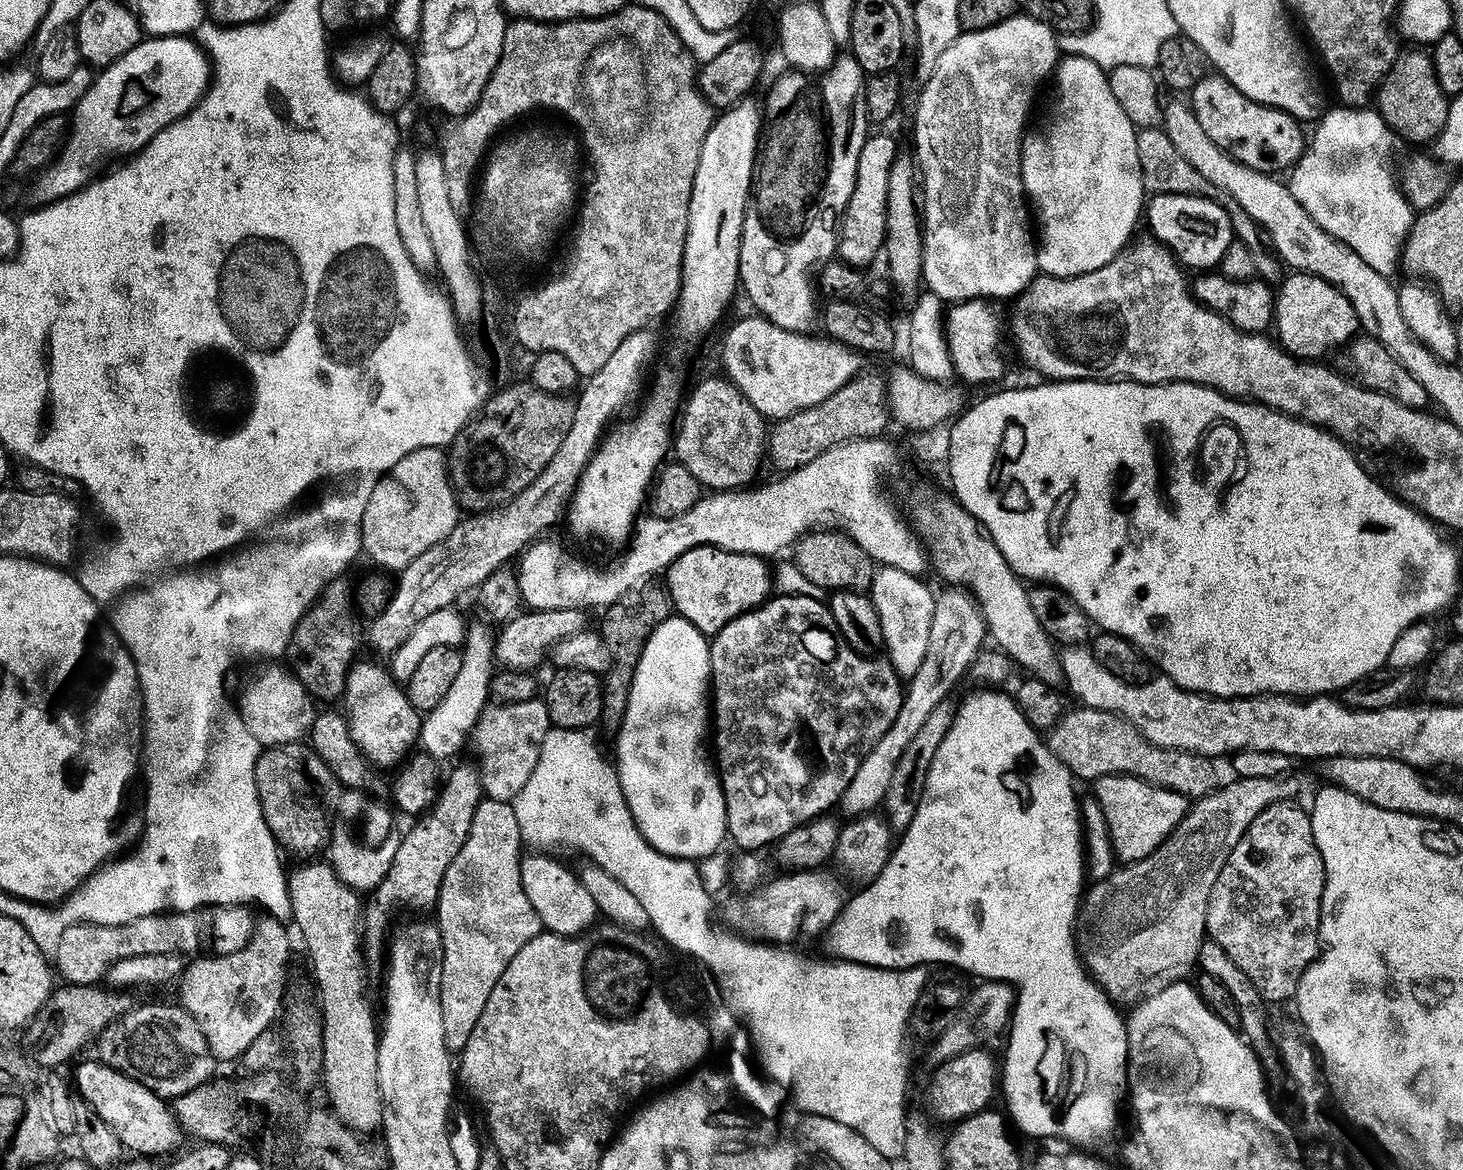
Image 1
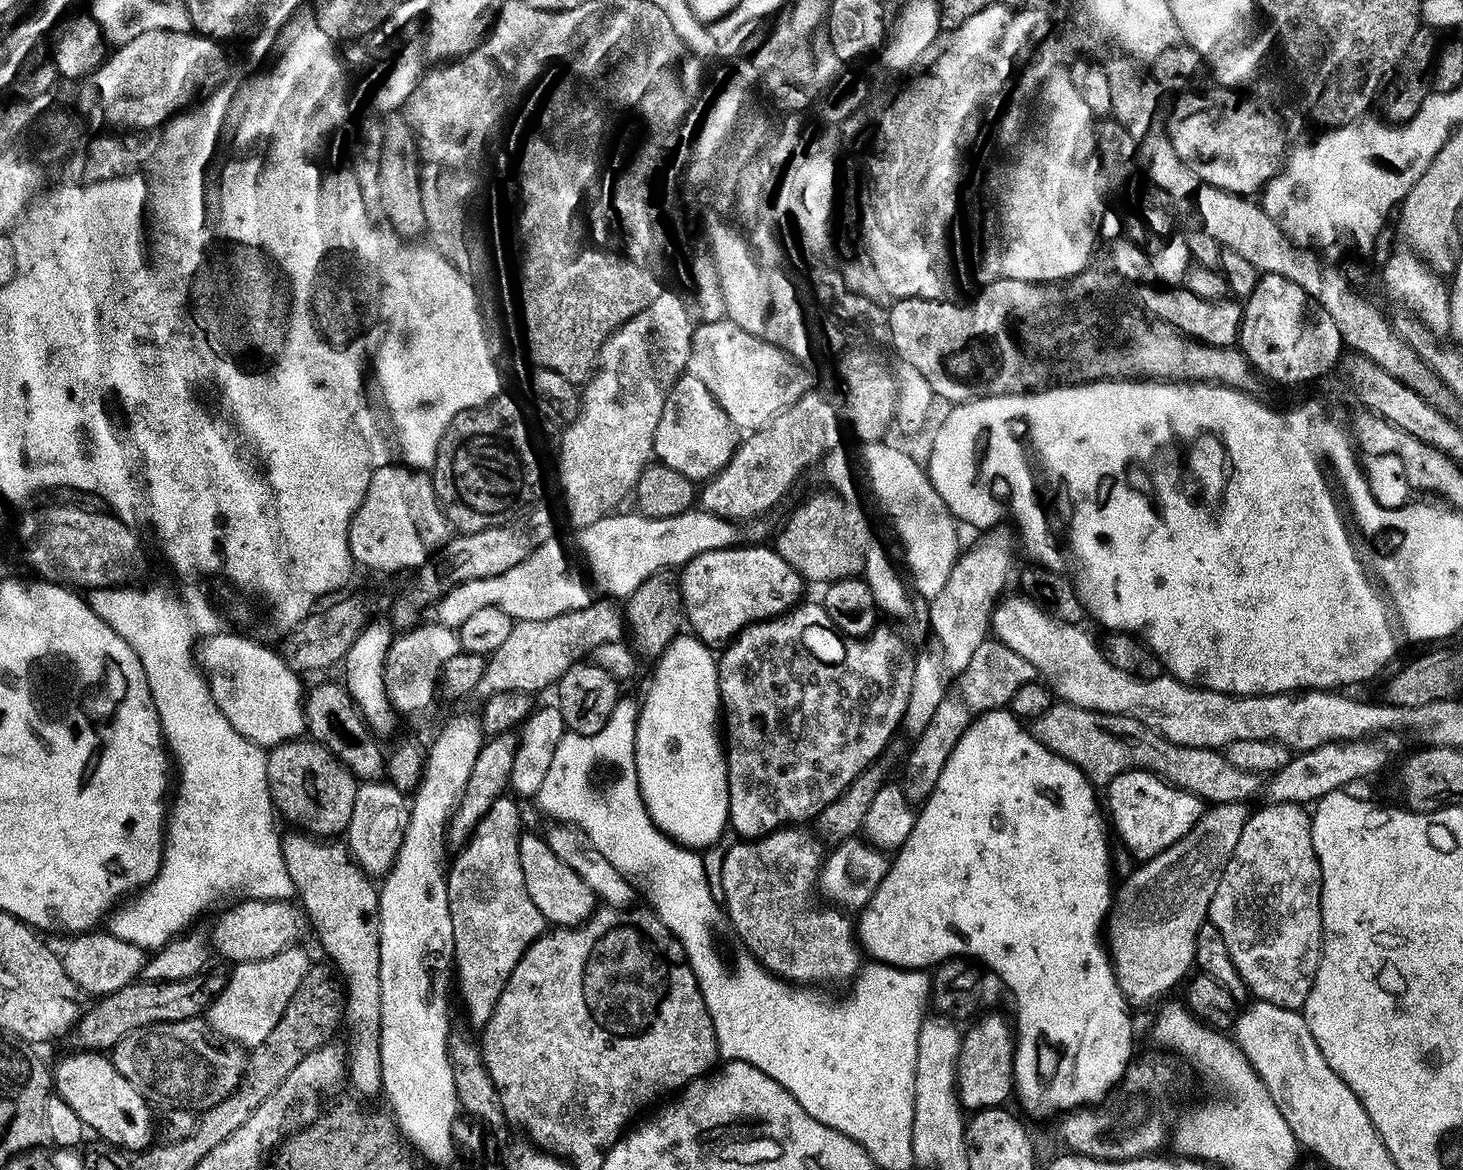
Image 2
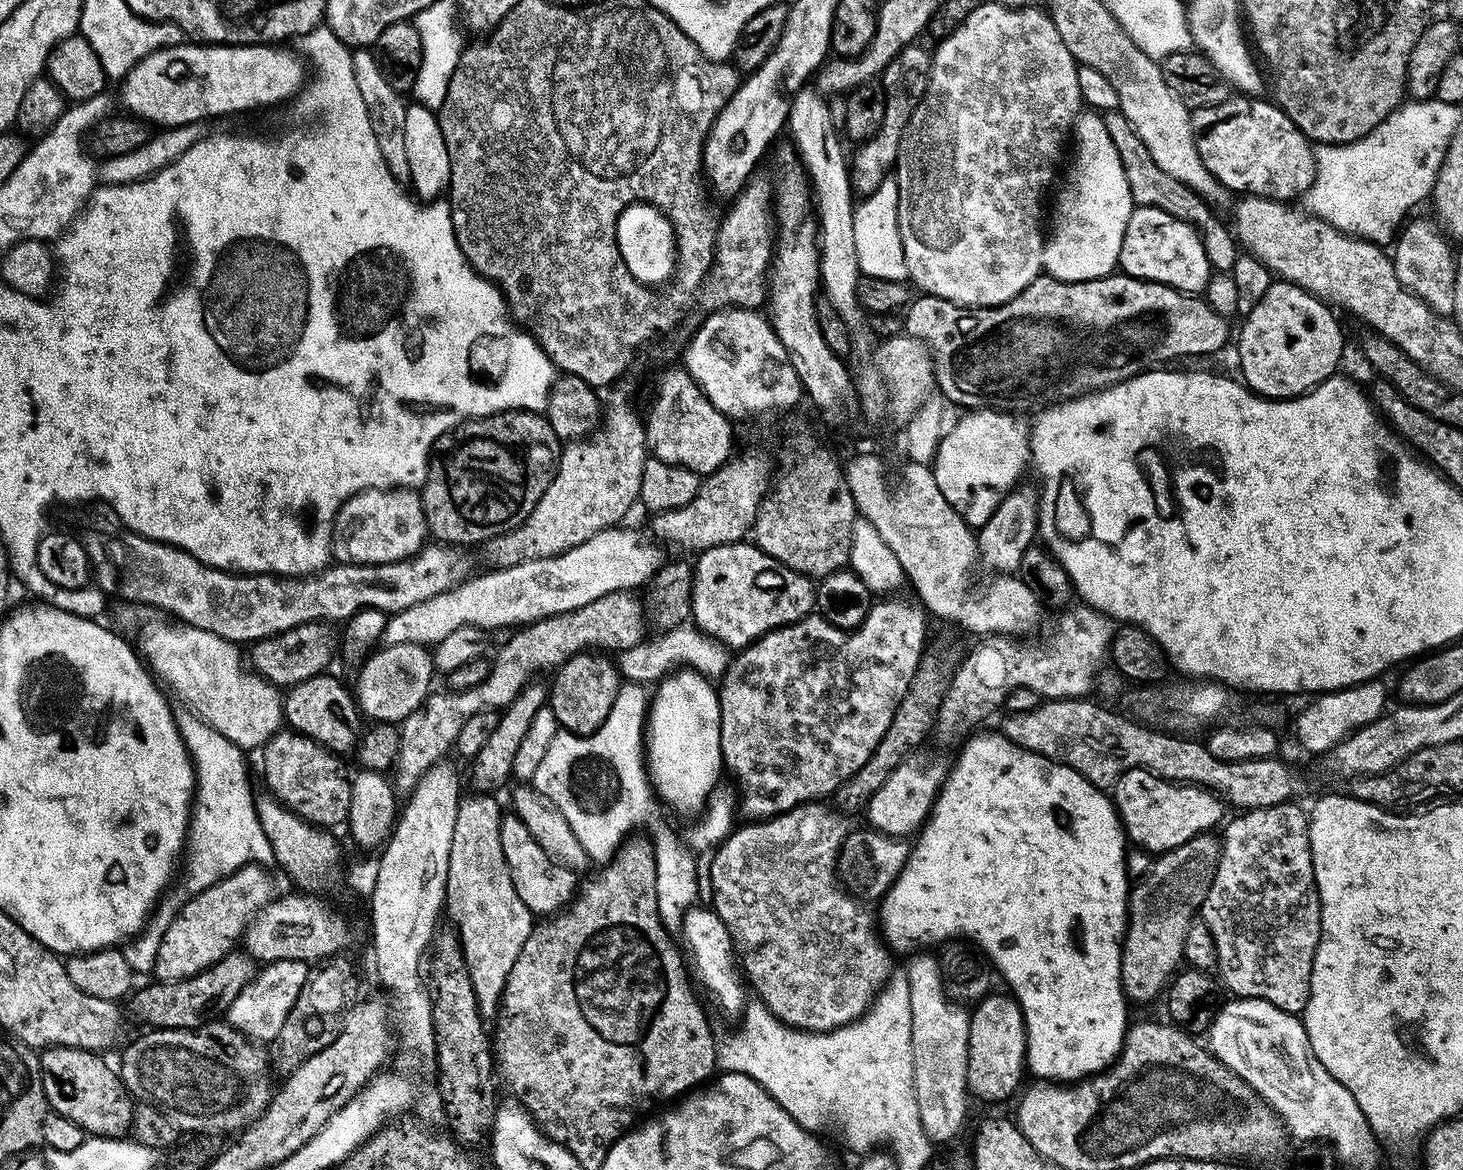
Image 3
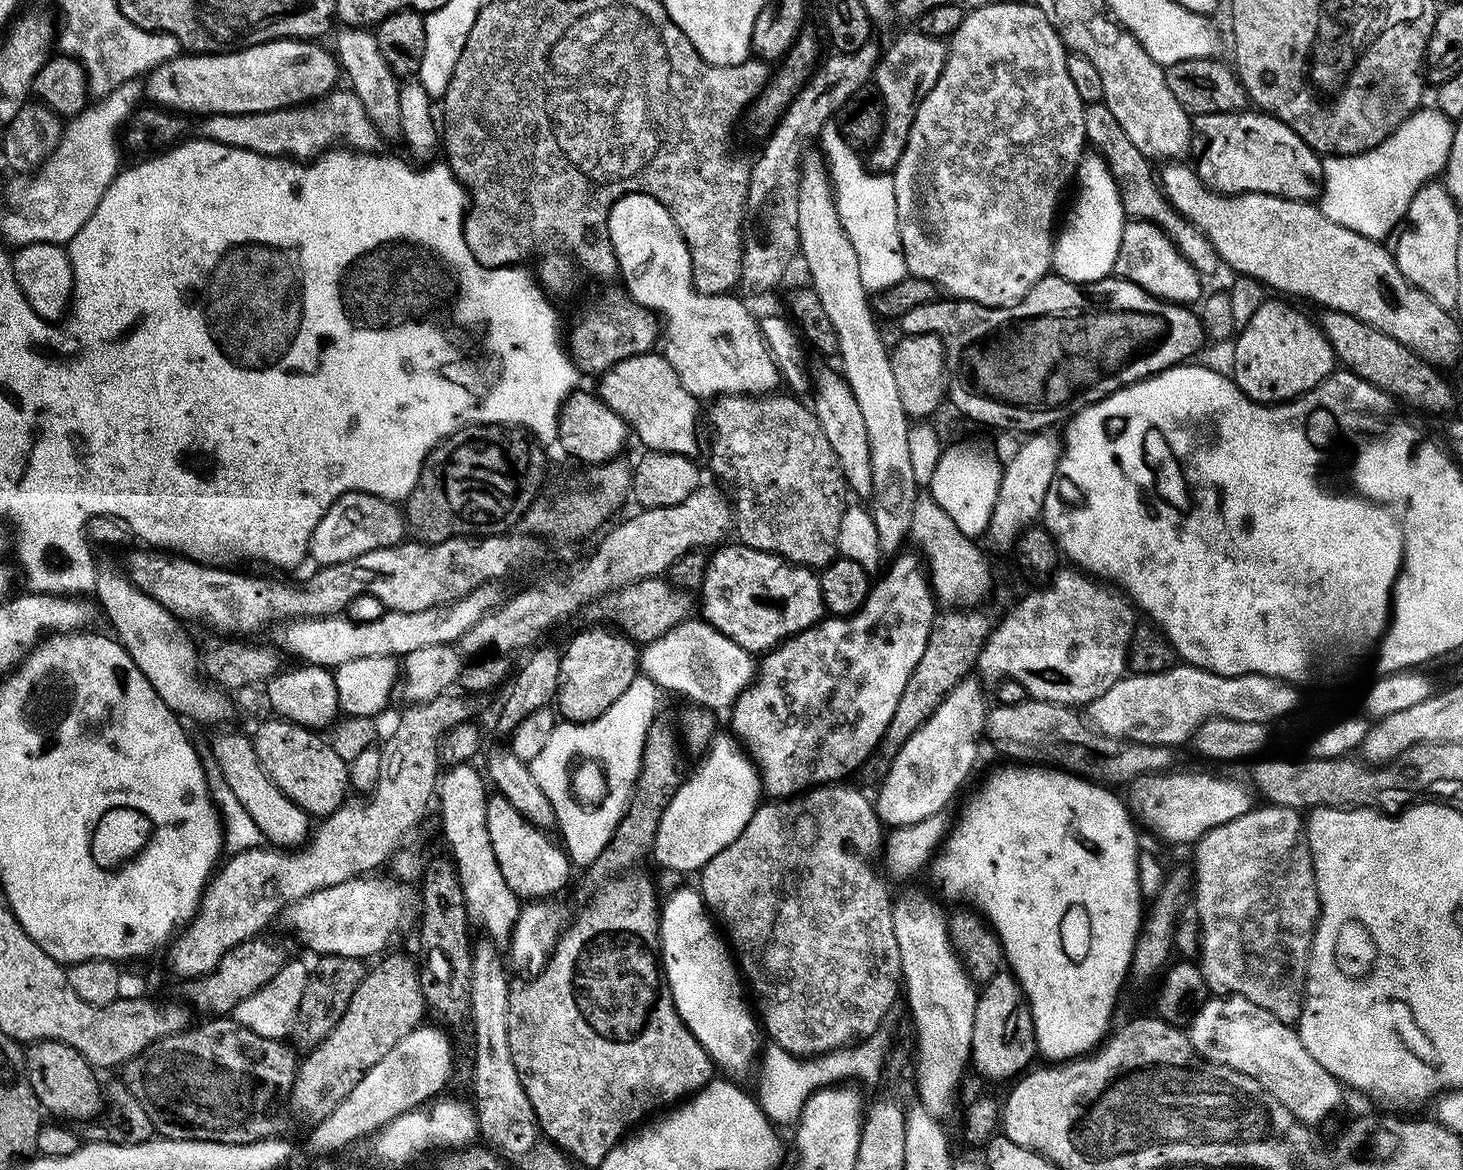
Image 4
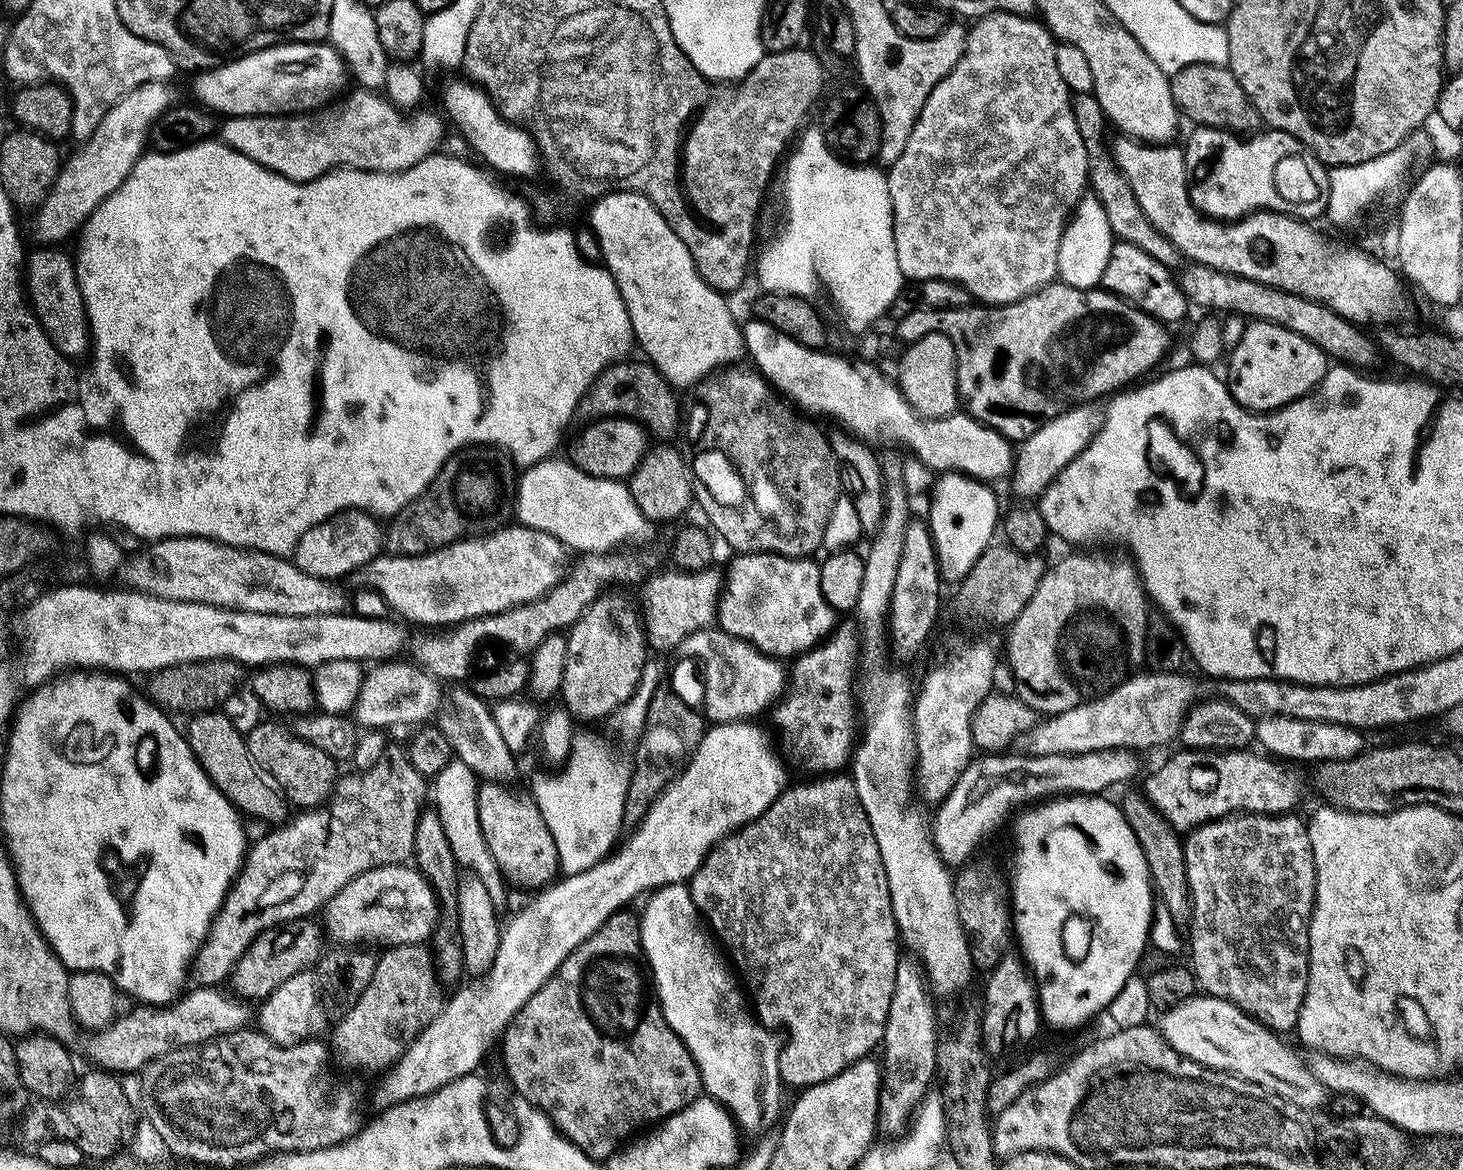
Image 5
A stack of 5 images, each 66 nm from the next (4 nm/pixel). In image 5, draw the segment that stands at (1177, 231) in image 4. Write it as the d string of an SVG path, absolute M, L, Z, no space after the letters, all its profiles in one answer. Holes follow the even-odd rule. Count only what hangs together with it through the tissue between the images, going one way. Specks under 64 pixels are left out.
M1091 92L1075 93L1072 98L1072 109L1074 110L1074 122L1078 122L1078 134L1082 134L1082 142L1086 146L1089 185L1091 191L1103 203L1107 217L1110 219L1113 235L1117 239L1130 241L1132 245L1138 246L1144 253L1150 254L1168 268L1177 269L1183 263L1183 252L1174 247L1145 218L1137 199L1134 198L1134 192L1130 190L1129 183L1126 182L1113 160L1107 143L1100 141L1100 123L1103 125L1106 117L1102 106L1098 106L1098 98Z

